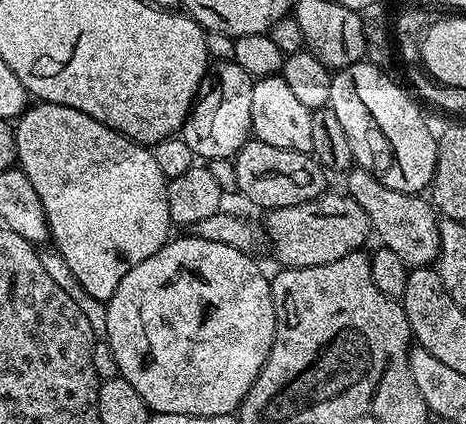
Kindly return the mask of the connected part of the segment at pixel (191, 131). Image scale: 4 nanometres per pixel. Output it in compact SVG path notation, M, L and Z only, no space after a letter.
M217 61L217 98L213 101L213 109L205 109L201 114L190 116L184 126L183 135L187 139L187 147L191 147L194 158L208 163L215 159L232 159L237 156L240 149L251 140L253 124L251 123L251 91L254 78L249 76L243 67L239 67L232 61Z

